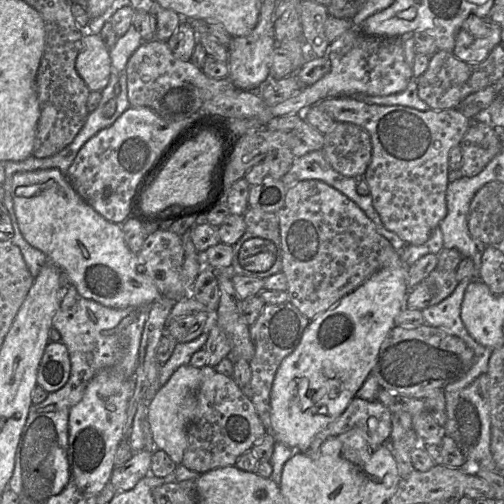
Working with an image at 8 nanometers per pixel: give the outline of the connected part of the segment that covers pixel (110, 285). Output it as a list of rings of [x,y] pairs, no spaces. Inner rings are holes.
[[[59,169],[20,171],[12,178],[6,178],[3,186],[5,191],[11,192],[18,225],[25,240],[46,254],[50,262],[65,270],[82,297],[111,308],[150,306],[163,297],[151,277],[137,270],[139,258],[128,248],[122,224],[111,222],[95,211]]]

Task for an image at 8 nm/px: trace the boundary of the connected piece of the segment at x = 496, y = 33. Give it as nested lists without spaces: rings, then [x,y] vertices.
[[[470,15],[455,36],[455,45],[452,53],[461,61],[478,63],[483,61],[498,44],[501,44],[500,26],[490,16],[478,17]]]

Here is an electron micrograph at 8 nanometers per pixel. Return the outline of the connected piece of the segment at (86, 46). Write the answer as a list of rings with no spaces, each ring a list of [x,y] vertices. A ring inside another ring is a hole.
[[[84,29],[82,48],[77,56],[75,68],[90,91],[101,92],[109,83],[112,64],[109,49],[100,35]]]

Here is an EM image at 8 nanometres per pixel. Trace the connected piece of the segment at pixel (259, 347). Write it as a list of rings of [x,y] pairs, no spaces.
[[[290,302],[282,304],[265,304],[253,325],[250,326],[250,337],[255,347],[251,359],[251,401],[267,433],[273,435],[271,424],[270,392],[277,369],[282,360],[296,348],[299,340],[309,324],[309,319]]]

